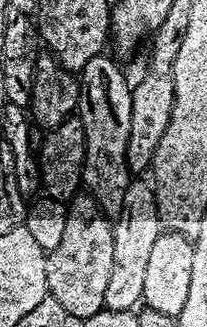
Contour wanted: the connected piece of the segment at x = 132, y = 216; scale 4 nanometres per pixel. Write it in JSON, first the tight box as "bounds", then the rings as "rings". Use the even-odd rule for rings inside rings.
{"bounds":[104,180,163,311],"rings":[[[145,180],[130,181],[123,196],[121,212],[112,223],[113,259],[111,277],[107,280],[107,291],[104,296],[105,307],[111,311],[132,311],[142,301],[151,248],[163,233],[163,223],[157,215],[157,195],[154,187],[148,181],[141,181]]]}

